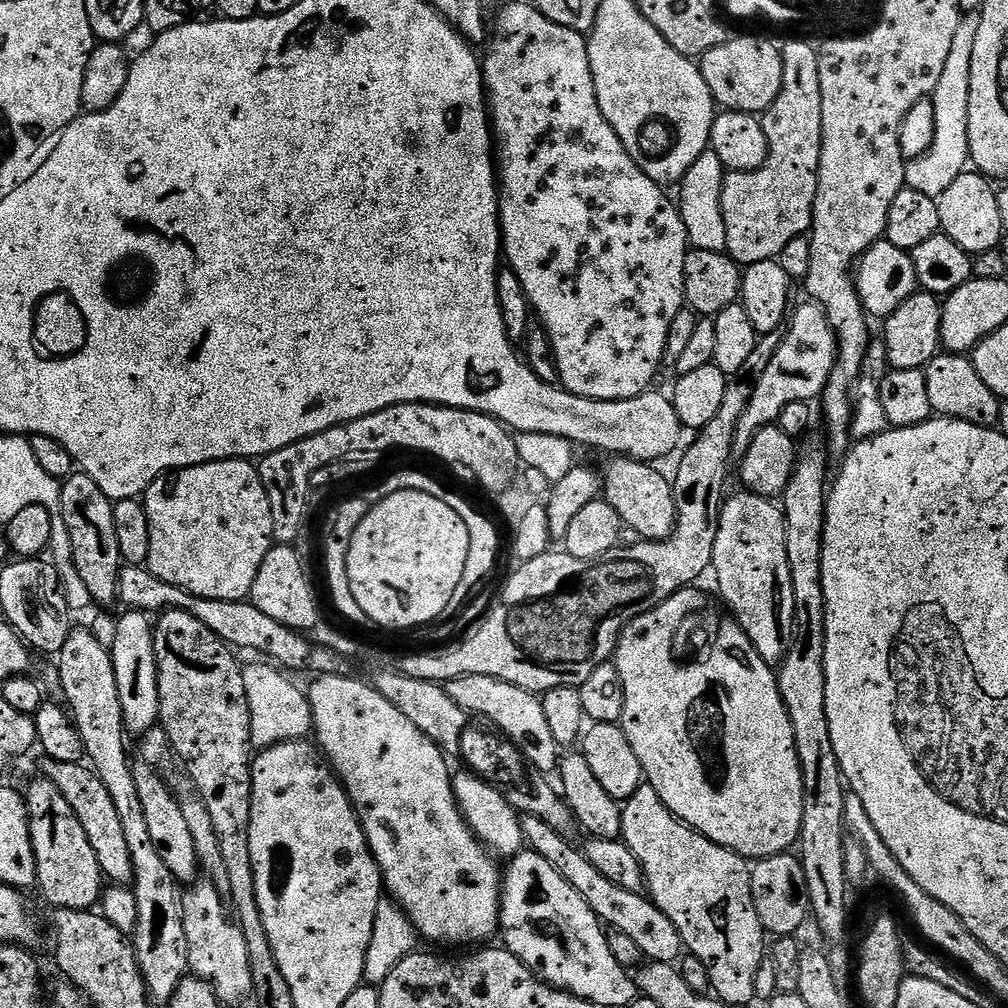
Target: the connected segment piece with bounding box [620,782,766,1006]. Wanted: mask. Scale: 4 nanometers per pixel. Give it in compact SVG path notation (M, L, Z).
M646 782L622 807L620 834L642 862L647 895L674 922L683 947L706 962L716 999L728 1006L753 1003L754 978L766 955L766 933L754 910L749 861L683 824L658 798L658 790Z

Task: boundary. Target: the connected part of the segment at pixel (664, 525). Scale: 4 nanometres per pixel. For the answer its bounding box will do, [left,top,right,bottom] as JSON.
[602,458,676,540]

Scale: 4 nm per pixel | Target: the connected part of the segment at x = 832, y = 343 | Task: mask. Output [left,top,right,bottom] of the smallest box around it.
[734,303,836,454]

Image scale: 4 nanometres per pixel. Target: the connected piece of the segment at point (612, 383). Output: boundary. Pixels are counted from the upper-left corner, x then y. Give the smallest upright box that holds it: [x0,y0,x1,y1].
[482,2,690,400]

